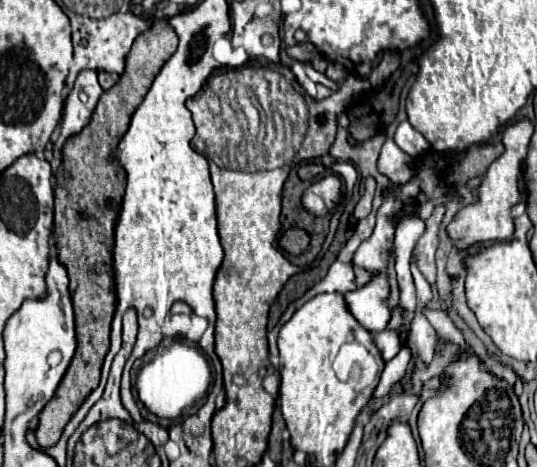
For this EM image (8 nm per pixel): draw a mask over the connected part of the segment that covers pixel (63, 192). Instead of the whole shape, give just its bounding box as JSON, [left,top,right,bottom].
[35,18,179,448]

